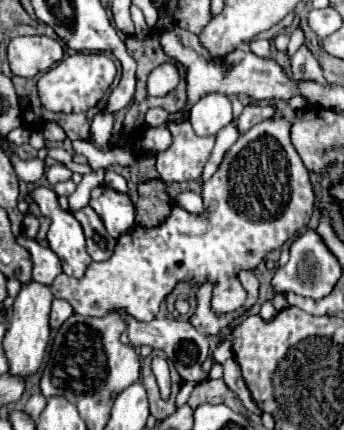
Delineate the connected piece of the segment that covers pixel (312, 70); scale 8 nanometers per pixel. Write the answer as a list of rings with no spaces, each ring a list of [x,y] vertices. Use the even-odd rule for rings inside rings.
[[[302,43],[292,57],[292,77],[294,79],[320,79],[320,83],[326,81],[316,57],[312,55],[306,43]]]

